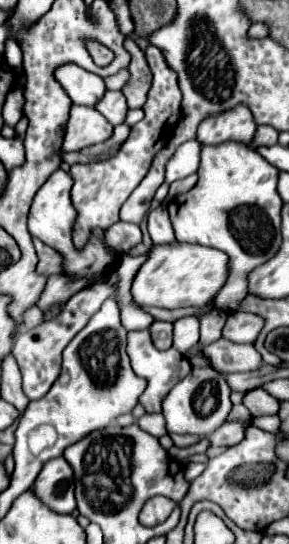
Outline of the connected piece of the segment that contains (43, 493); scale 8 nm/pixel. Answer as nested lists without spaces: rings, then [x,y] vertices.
[[[64,457],[50,459],[38,473],[34,485],[34,495],[56,513],[72,513],[76,509],[74,501],[74,477],[70,465]]]

